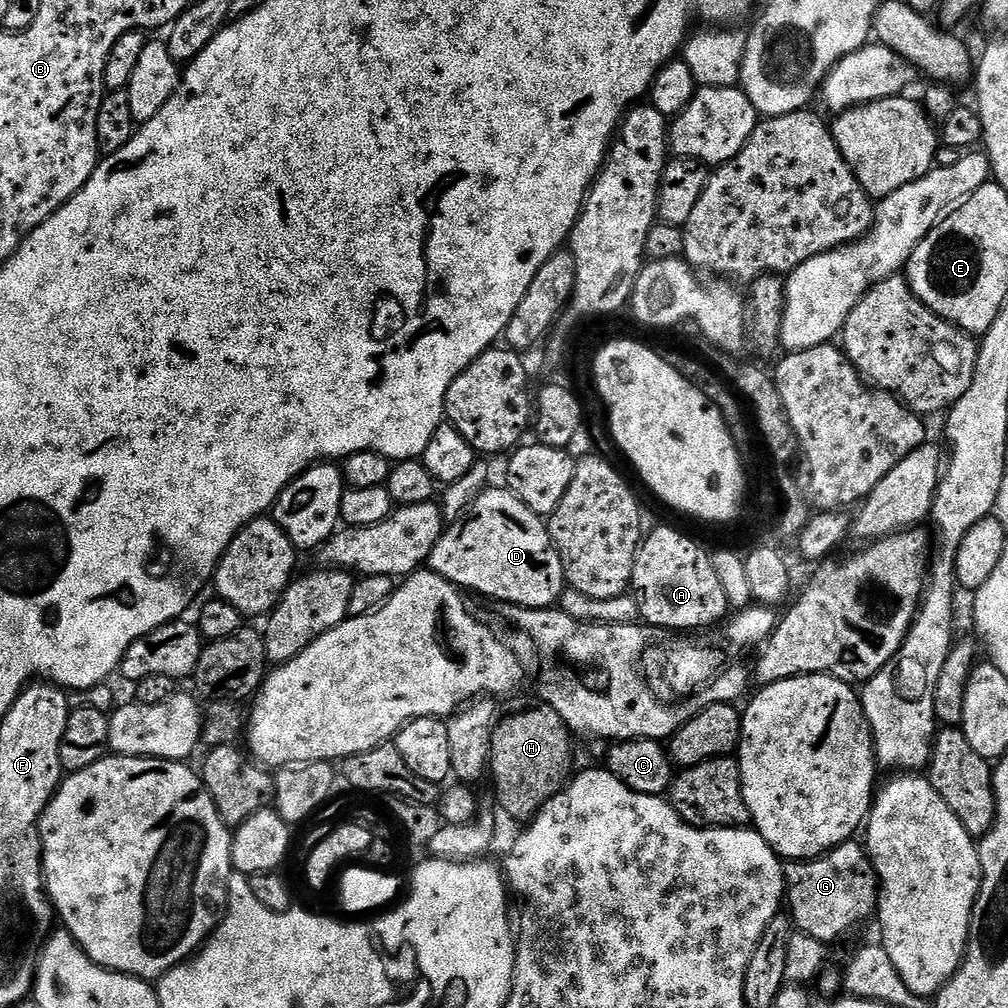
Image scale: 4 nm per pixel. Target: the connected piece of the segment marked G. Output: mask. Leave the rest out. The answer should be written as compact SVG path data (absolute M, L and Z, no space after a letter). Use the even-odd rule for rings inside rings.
M863 843L840 844L815 860L784 864L786 908L799 931L825 942L856 928L878 908L878 877Z

